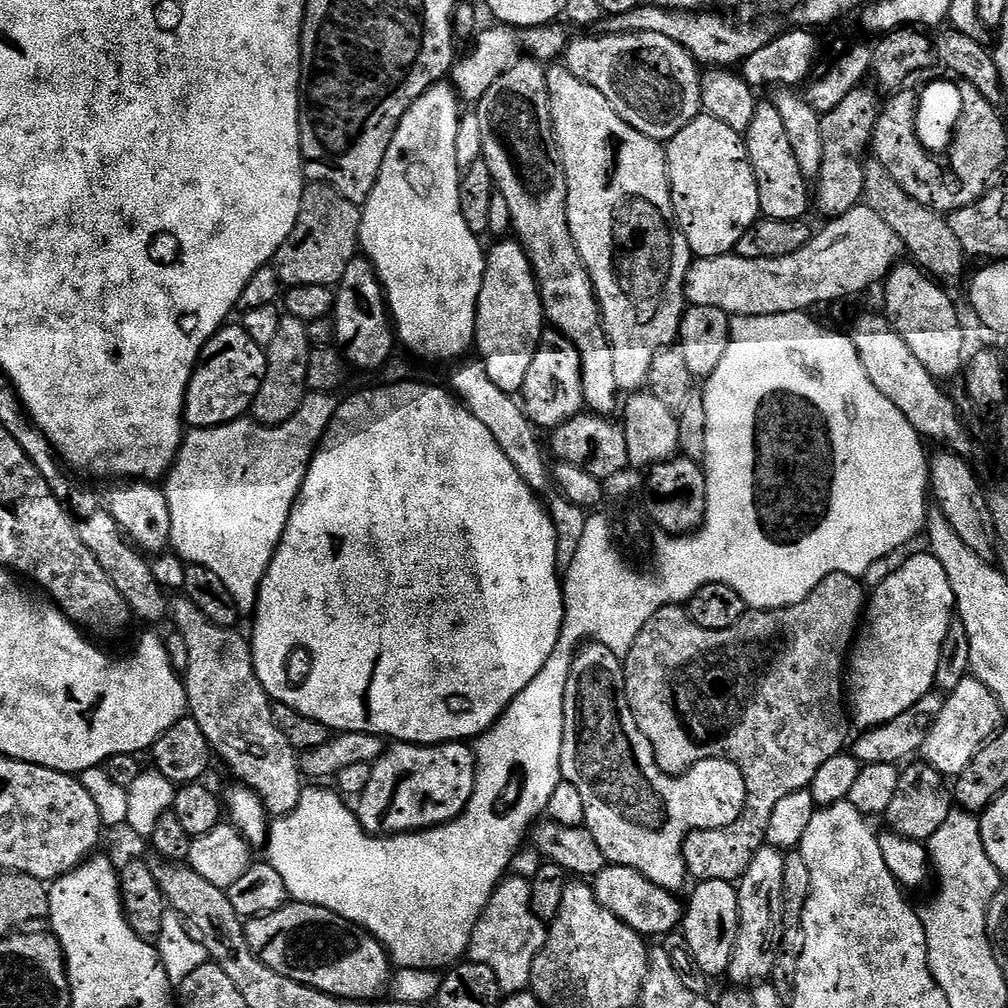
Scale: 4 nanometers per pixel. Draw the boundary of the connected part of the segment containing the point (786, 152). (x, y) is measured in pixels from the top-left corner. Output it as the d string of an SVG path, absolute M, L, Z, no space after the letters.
M770 102L757 103L754 118L743 137L758 186L761 217L778 222L805 219L809 215L808 208L810 212L810 184L804 179L802 170L798 170L798 161L794 159L794 150L778 110Z

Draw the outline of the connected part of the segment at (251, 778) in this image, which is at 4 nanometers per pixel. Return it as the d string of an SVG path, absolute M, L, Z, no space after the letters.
M187 598L173 599L170 604L170 620L186 638L186 650L190 650L190 666L182 673L184 693L188 696L188 712L191 719L202 726L202 734L210 742L213 753L224 759L224 764L237 776L236 780L245 788L251 788L264 803L269 817L275 818L290 815L299 804L305 785L300 784L300 756L290 742L286 742L286 734L278 730L272 713L273 701L267 690L262 686L258 674L254 670L251 643L236 628L223 628L212 624L198 606Z

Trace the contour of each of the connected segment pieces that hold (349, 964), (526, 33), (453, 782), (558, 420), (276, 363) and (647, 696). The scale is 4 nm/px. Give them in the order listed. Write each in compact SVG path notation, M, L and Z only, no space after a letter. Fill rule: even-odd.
M289 902L278 910L274 910L270 914L265 916L253 916L245 923L244 933L246 934L246 942L250 942L250 950L263 962L266 966L270 966L270 970L278 970L278 974L282 974L286 978L290 978L294 982L299 984L305 984L310 986L314 990L319 992L325 992L331 996L337 996L340 1000L366 1000L369 1002L375 1002L380 995L389 991L392 977L394 975L394 965L392 957L389 956L387 948L376 939L372 933L367 932L365 928L360 928L352 921L348 921L344 917L340 917L333 910L328 910L318 905L301 904L297 902Z
M496 22L491 25L493 28L481 27L474 36L476 45L465 56L463 53L457 59L450 73L450 84L457 97L468 106L479 104L480 99L486 94L486 90L490 90L490 86L494 86L494 82L498 82L498 78L502 78L512 66L520 61L523 53L520 51L523 48L528 51L525 53L533 60L559 61L570 43L570 36L567 36L558 25L559 23L553 22L537 28L518 29Z
M392 742L385 747L370 770L370 782L355 801L354 811L361 826L371 836L396 836L437 828L458 818L474 794L476 754L467 743L405 744Z
M555 330L544 331L534 354L534 362L530 362L530 370L526 370L522 403L524 413L540 430L557 428L562 422L585 411L582 362L570 338Z
M284 314L280 317L278 335L274 342L266 346L268 353L268 369L266 378L258 390L250 409L251 419L257 424L285 424L298 410L298 406L308 392L306 382L306 366L312 353L312 343L308 337L308 325L298 318Z
M835 572L822 582L802 602L791 604L785 608L766 608L763 610L745 611L744 617L734 626L726 630L702 630L689 618L683 607L667 604L634 638L634 646L622 657L624 665L624 681L626 682L626 702L630 702L630 710L638 722L638 730L646 734L650 746L654 750L654 758L658 766L667 776L683 776L691 772L704 760L729 760L738 770L742 770L742 778L746 778L748 797L744 803L744 813L725 828L715 828L709 832L692 832L684 843L684 867L693 881L701 880L730 880L739 881L742 874L746 874L746 866L750 866L754 854L758 854L760 848L765 847L770 826L770 814L786 794L803 792L811 789L814 782L814 774L822 766L822 762L830 762L830 758L841 755L845 751L848 740L848 724L850 728L850 716L846 711L846 661L851 653L852 645L858 635L858 629L862 623L862 617L866 612L866 589L857 577L850 574Z

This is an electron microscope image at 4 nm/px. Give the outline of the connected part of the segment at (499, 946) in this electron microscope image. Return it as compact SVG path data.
M512 874L500 881L492 900L478 918L466 956L468 960L490 966L490 970L494 970L501 993L515 994L525 991L531 985L534 958L538 958L543 950L547 937L545 921L539 920L530 906L529 881Z

